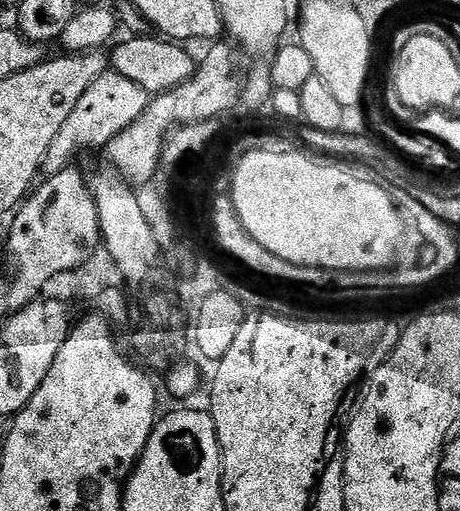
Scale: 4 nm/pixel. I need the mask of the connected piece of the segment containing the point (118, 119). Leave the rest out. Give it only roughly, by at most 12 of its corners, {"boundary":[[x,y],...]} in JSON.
{"boundary":[[113,71],[84,91],[48,147],[45,172],[101,150],[152,94]]}

